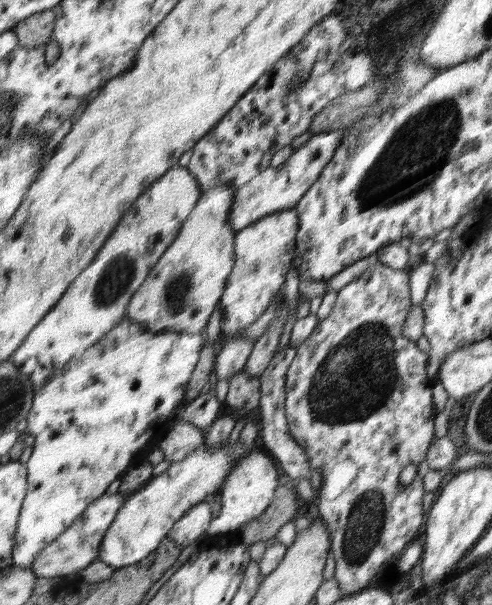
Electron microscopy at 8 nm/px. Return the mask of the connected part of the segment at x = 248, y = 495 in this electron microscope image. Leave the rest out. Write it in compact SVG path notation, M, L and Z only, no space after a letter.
M257 448L249 449L235 464L227 476L218 498L222 501L221 513L211 520L206 533L209 537L237 534L246 522L257 518L273 500L277 488L277 468L271 458Z

